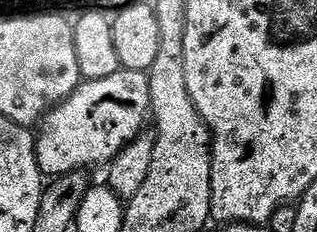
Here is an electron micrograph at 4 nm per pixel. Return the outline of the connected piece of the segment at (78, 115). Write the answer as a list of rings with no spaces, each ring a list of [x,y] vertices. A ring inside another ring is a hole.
[[[122,68],[103,80],[82,81],[70,98],[57,103],[39,123],[35,141],[42,175],[60,176],[112,162],[131,139],[146,129],[151,118],[150,104],[149,76],[144,70]]]

